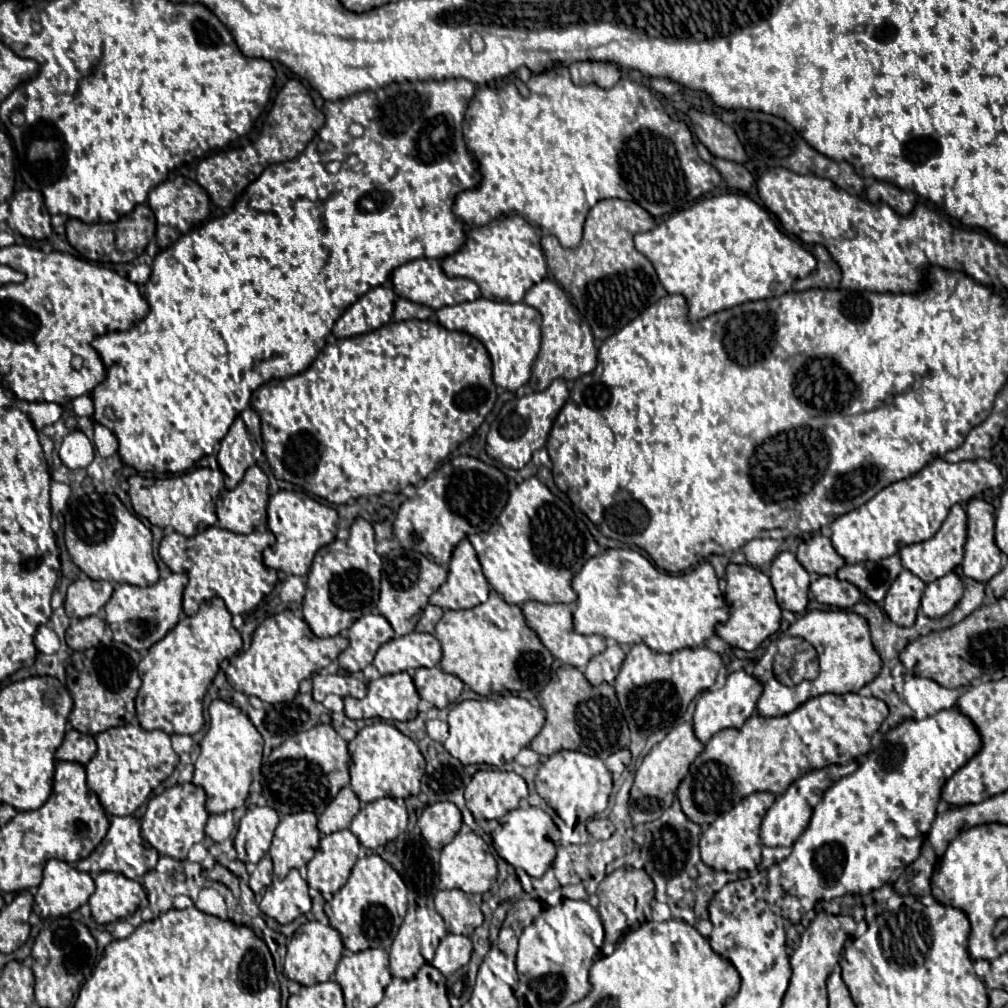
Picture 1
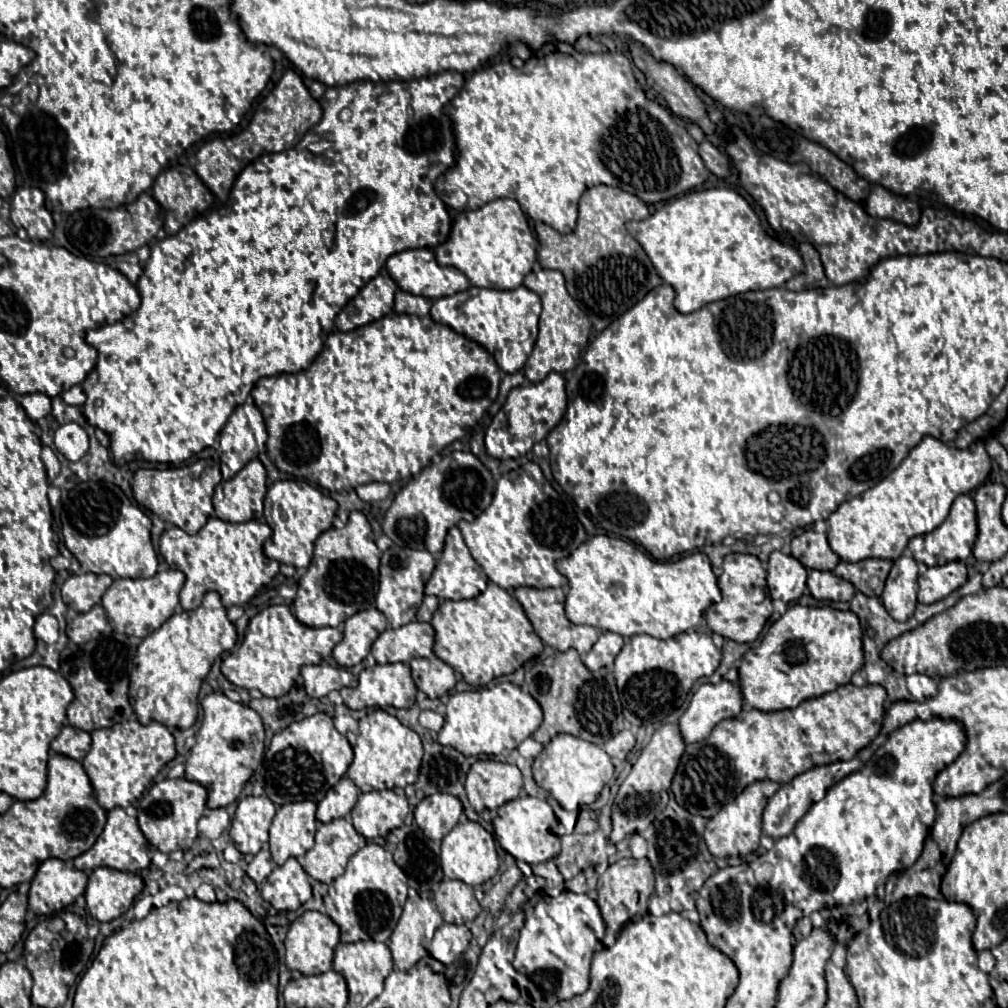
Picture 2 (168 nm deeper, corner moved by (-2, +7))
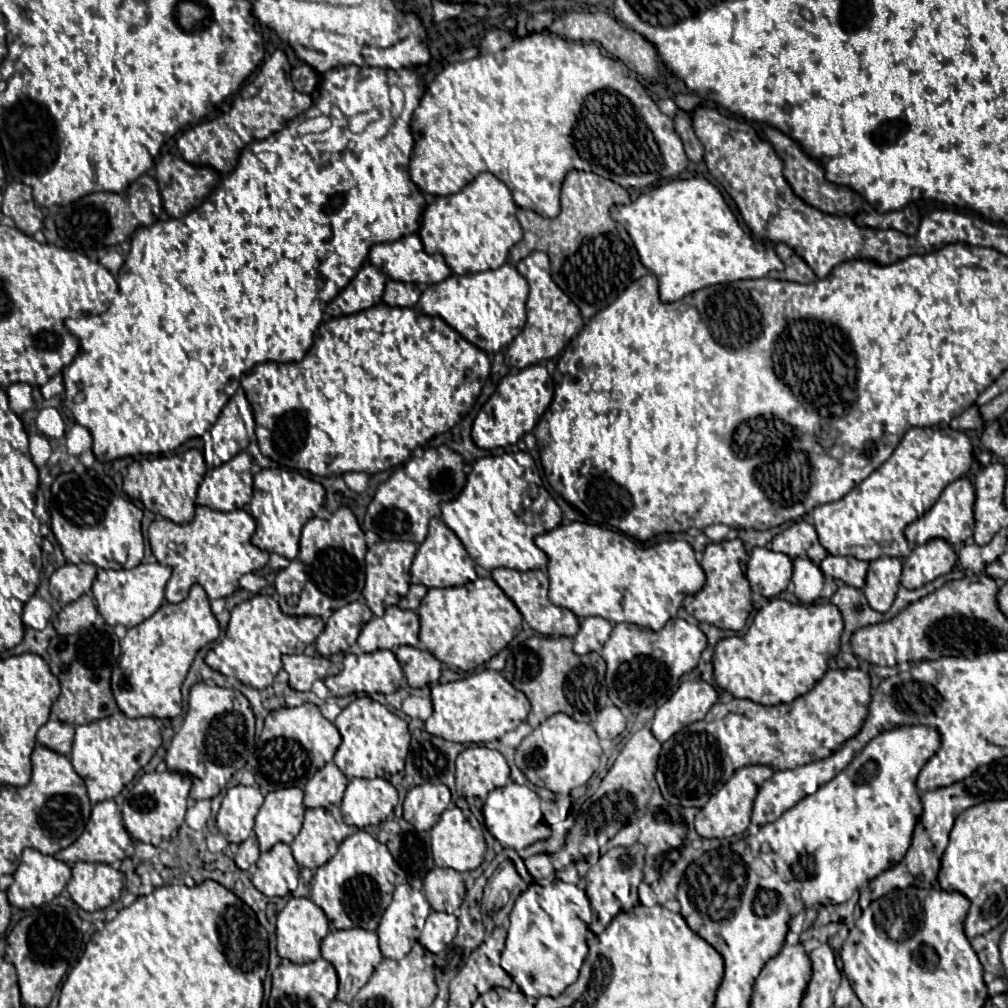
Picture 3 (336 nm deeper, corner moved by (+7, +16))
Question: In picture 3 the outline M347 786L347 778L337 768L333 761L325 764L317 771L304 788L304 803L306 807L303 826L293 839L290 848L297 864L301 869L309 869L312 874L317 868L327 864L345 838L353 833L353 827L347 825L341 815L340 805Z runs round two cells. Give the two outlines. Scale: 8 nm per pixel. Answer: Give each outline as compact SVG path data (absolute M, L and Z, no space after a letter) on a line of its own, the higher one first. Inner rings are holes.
M333 761L325 764L317 771L304 788L304 803L306 809L319 808L328 804L341 805L347 786L347 778L337 768Z
M328 804L319 808L306 809L303 826L290 845L293 857L301 869L309 869L314 874L317 868L327 864L337 854L339 846L345 838L352 835L353 830L353 827L345 823L340 805Z

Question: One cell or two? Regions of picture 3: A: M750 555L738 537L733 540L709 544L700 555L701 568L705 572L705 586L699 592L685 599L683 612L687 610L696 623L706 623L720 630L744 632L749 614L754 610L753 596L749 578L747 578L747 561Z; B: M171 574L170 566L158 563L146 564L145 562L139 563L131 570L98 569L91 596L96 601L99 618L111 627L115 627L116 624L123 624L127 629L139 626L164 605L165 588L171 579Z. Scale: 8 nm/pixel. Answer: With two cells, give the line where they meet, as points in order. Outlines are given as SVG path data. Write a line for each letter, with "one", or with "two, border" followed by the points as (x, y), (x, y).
A: one
B: one

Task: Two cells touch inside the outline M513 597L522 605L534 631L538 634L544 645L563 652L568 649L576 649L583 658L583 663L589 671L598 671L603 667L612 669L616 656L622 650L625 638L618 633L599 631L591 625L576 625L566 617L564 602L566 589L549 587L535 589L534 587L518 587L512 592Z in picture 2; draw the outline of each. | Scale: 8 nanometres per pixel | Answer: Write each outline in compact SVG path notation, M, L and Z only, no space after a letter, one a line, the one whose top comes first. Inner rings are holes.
M518 587L512 592L513 597L522 605L534 631L538 634L544 645L563 652L568 649L576 649L581 657L590 651L594 643L598 641L600 631L591 625L576 625L566 617L564 602L566 589L549 587L535 589L534 587Z
M600 631L598 641L594 643L588 653L582 656L583 663L589 671L598 671L603 667L612 669L616 656L622 650L625 638L618 633Z

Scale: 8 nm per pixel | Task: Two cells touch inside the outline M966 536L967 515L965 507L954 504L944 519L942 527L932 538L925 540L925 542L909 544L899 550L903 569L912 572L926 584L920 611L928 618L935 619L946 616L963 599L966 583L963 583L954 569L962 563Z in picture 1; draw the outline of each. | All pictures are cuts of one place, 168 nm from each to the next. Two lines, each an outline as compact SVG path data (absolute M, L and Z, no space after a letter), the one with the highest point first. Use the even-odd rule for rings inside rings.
M954 504L950 508L946 519L944 519L942 527L932 538L925 540L925 542L909 544L899 550L903 569L918 576L926 585L931 584L931 582L938 580L942 576L946 576L949 572L953 572L958 565L961 565L966 536L967 515L965 507L960 504Z
M953 572L926 585L920 611L928 618L940 618L952 612L963 599L966 583Z

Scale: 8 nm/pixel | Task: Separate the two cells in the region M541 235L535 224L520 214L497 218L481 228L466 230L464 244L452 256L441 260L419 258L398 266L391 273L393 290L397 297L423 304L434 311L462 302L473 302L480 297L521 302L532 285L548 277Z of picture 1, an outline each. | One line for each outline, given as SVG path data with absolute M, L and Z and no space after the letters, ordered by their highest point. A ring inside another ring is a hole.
M510 214L492 220L481 228L466 230L460 250L441 259L444 273L450 277L469 278L480 287L482 297L503 302L521 302L532 285L548 277L548 267L541 248L542 232L520 216Z
M419 258L401 264L394 270L394 273L391 273L391 282L397 297L423 304L434 311L462 302L473 302L482 297L480 287L476 285L476 282L469 278L448 276L442 270L441 261L434 260L434 258Z

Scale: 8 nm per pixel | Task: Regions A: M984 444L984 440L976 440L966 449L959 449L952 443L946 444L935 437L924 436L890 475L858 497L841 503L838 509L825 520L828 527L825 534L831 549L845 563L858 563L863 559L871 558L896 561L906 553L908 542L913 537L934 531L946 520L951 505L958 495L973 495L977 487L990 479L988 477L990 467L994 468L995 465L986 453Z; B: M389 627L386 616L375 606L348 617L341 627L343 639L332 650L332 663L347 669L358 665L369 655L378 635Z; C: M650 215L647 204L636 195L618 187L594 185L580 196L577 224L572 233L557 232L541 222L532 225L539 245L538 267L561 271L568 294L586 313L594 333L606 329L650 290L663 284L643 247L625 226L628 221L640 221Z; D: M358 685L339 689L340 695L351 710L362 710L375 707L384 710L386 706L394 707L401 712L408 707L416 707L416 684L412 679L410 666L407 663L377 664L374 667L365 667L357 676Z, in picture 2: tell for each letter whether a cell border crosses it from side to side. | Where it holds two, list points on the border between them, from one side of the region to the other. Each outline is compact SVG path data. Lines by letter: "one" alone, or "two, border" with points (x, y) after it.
A: one
B: one
C: one
D: one

